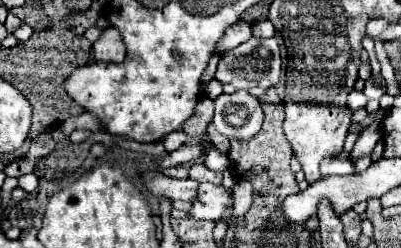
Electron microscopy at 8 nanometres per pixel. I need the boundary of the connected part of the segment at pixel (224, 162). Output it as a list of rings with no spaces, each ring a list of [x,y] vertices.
[[[215,146],[213,148],[207,148],[209,152],[205,154],[205,166],[211,168],[211,170],[219,170],[219,172],[225,172],[229,168],[229,158],[225,154],[221,154]]]

